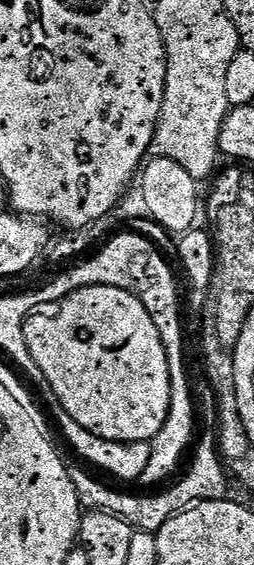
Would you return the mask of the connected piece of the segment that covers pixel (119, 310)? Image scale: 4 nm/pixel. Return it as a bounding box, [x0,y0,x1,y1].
[21,286,171,444]

